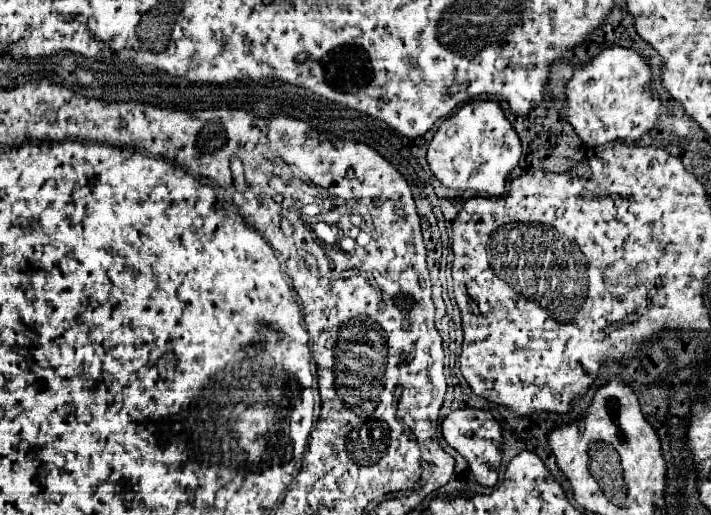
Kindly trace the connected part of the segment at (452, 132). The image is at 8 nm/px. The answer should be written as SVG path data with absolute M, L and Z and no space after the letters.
M474 100L448 116L428 146L428 164L434 176L454 190L502 194L506 176L520 160L520 138L508 124L496 100Z

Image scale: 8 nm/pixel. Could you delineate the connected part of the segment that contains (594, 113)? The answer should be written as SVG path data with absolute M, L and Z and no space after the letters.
M610 46L602 50L566 82L566 120L588 146L604 146L612 140L638 140L658 124L662 108L654 92L652 70L640 54Z

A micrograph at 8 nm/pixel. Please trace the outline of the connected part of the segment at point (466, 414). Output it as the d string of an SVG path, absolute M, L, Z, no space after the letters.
M462 408L450 412L442 422L442 434L456 452L460 452L470 466L470 472L474 480L482 486L494 486L498 482L498 466L500 466L500 454L502 454L502 434L498 420L488 410L472 410Z

